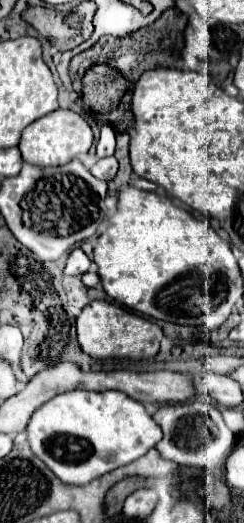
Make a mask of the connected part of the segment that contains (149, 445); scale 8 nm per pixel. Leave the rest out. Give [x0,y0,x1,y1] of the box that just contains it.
[27,391,163,485]

